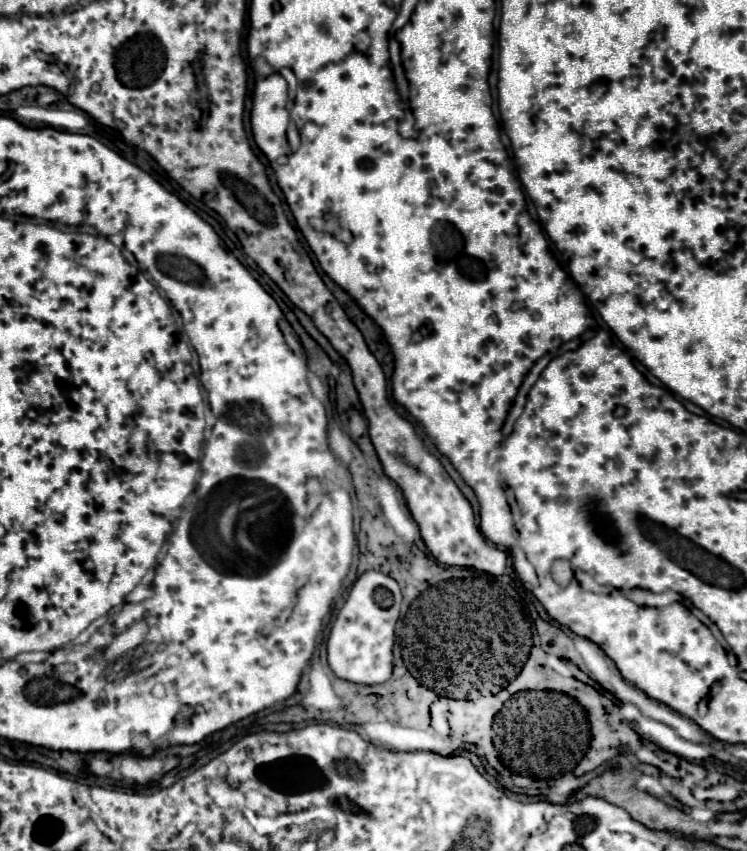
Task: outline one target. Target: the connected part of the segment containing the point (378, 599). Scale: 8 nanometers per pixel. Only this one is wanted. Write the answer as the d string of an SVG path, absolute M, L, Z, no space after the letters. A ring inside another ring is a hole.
M370 570L356 580L328 636L328 664L338 678L372 686L392 676L394 626L400 616L400 602L402 594L394 578Z

